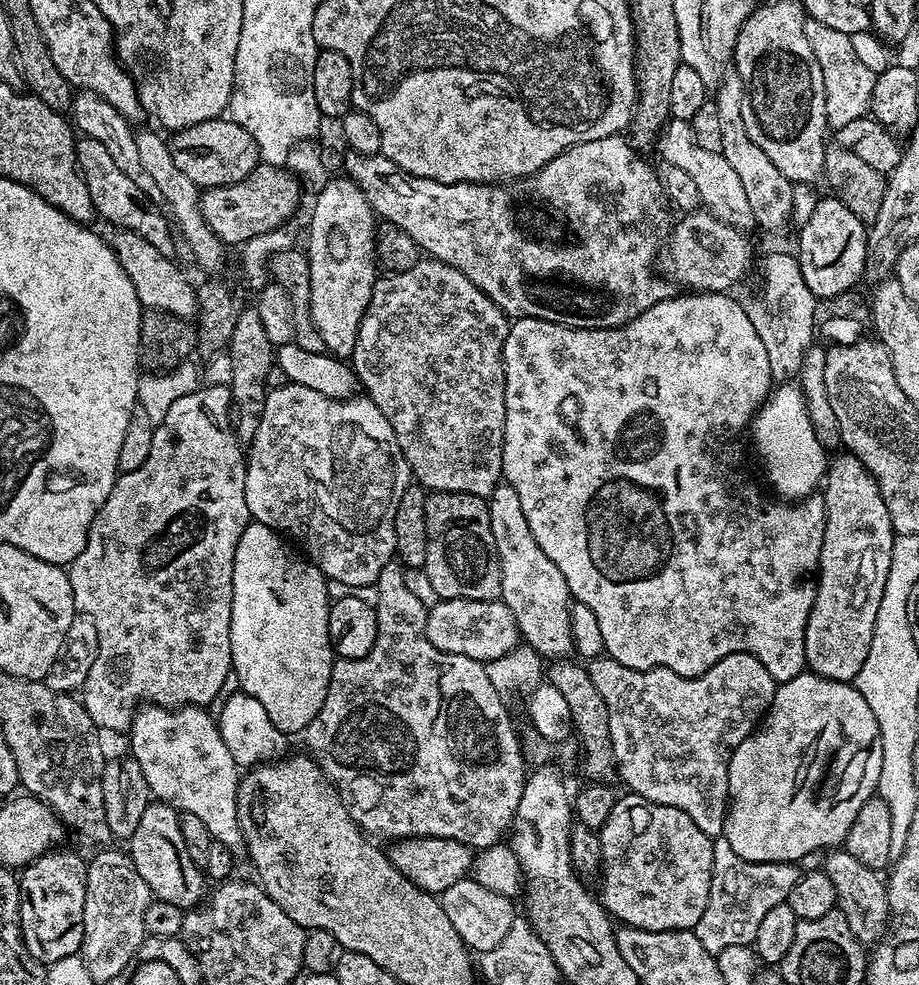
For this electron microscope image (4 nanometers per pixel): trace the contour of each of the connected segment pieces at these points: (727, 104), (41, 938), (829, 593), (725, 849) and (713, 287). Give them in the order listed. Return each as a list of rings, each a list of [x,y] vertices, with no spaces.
[[[735,74],[726,76],[715,91],[714,102],[718,106],[718,118],[721,119],[722,154],[741,179],[753,221],[768,232],[776,232],[792,216],[794,185],[782,174],[782,170],[778,170],[778,166],[774,166],[774,162],[770,162],[770,158],[766,158],[762,150],[758,150],[758,146],[754,146],[754,142],[750,142],[750,134],[746,134],[745,119],[742,118],[745,95],[744,84]]]
[[[51,850],[19,873],[20,935],[38,963],[50,965],[79,953],[84,941],[84,907],[88,866],[76,852]]]
[[[833,455],[822,488],[826,510],[826,530],[820,551],[820,570],[816,581],[816,597],[806,622],[807,671],[827,680],[855,681],[866,654],[870,654],[870,642],[874,638],[874,622],[878,618],[878,605],[882,602],[882,590],[886,590],[886,574],[890,574],[890,550],[894,550],[897,534],[890,522],[890,510],[882,502],[878,482],[868,473],[857,456]]]
[[[715,837],[712,841],[712,877],[710,898],[702,918],[698,918],[694,929],[698,942],[713,954],[726,950],[726,946],[749,946],[758,934],[762,917],[774,910],[774,906],[785,903],[799,882],[802,872],[795,863],[755,864],[743,860],[731,849],[727,838]]]
[[[697,210],[690,212],[679,217],[680,221],[675,221],[674,227],[669,231],[667,241],[663,248],[660,249],[660,254],[658,257],[658,272],[659,275],[663,276],[665,280],[671,282],[673,285],[679,286],[681,284],[681,289],[691,290],[693,293],[698,292],[727,292],[731,293],[733,291],[732,287],[743,278],[748,272],[748,267],[752,264],[752,244],[748,241],[749,233],[747,231],[730,226],[726,222],[722,222],[719,218],[713,214],[713,212],[707,210]]]

